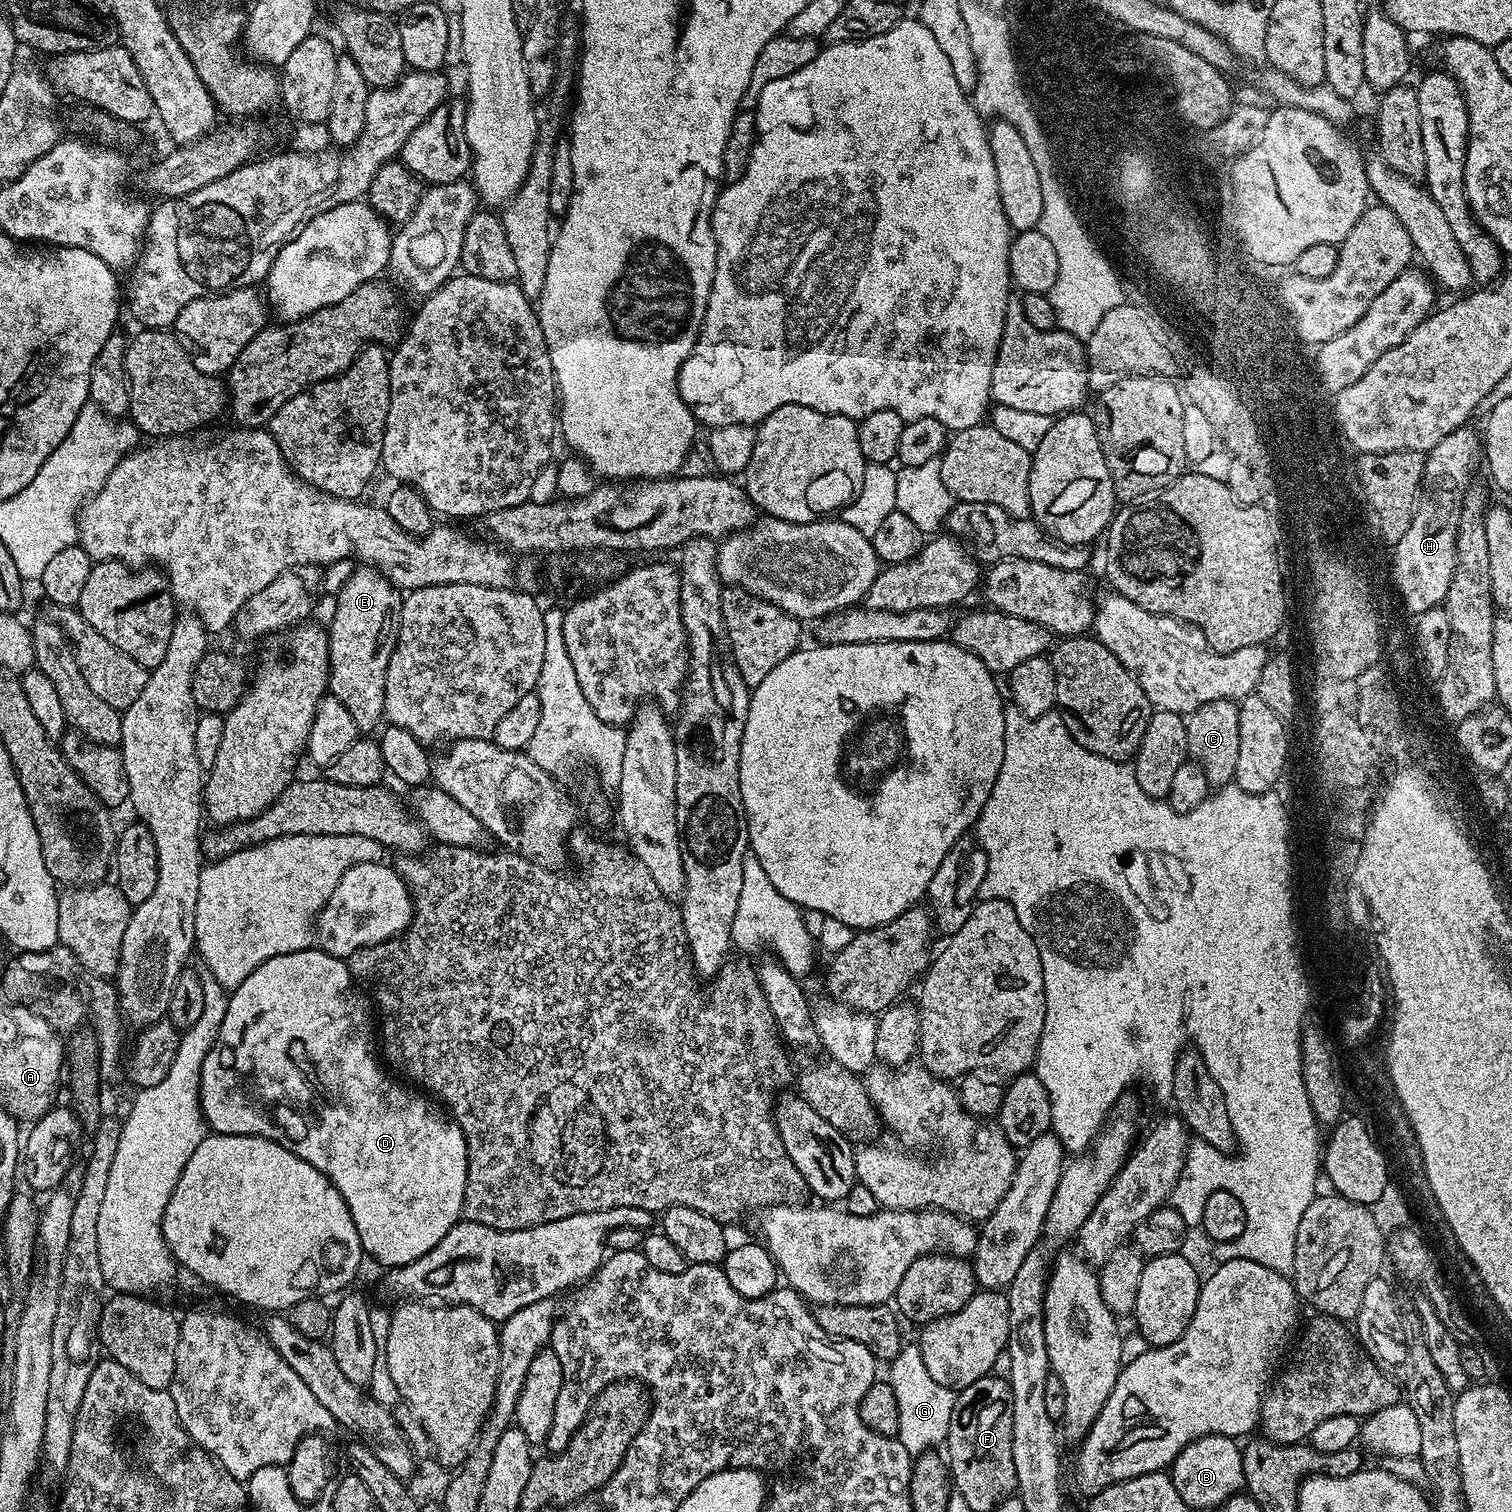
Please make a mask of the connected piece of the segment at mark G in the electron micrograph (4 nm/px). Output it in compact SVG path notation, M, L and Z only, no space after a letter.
M905 1343L898 1355L889 1361L886 1382L894 1390L898 1401L899 1430L897 1439L906 1447L908 1453L917 1458L947 1441L950 1417L953 1414L956 1392L953 1388L942 1386L931 1378L917 1343Z

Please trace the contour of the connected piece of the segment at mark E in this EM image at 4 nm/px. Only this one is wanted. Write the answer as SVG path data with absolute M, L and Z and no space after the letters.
M358 566L354 574L350 574L346 586L342 586L340 593L334 597L336 609L332 612L332 621L326 624L330 650L328 692L338 698L346 710L350 710L350 718L354 718L357 729L364 734L375 733L381 727L384 703L388 700L388 667L392 664L392 655L398 652L401 599L401 589L392 585L377 568Z

